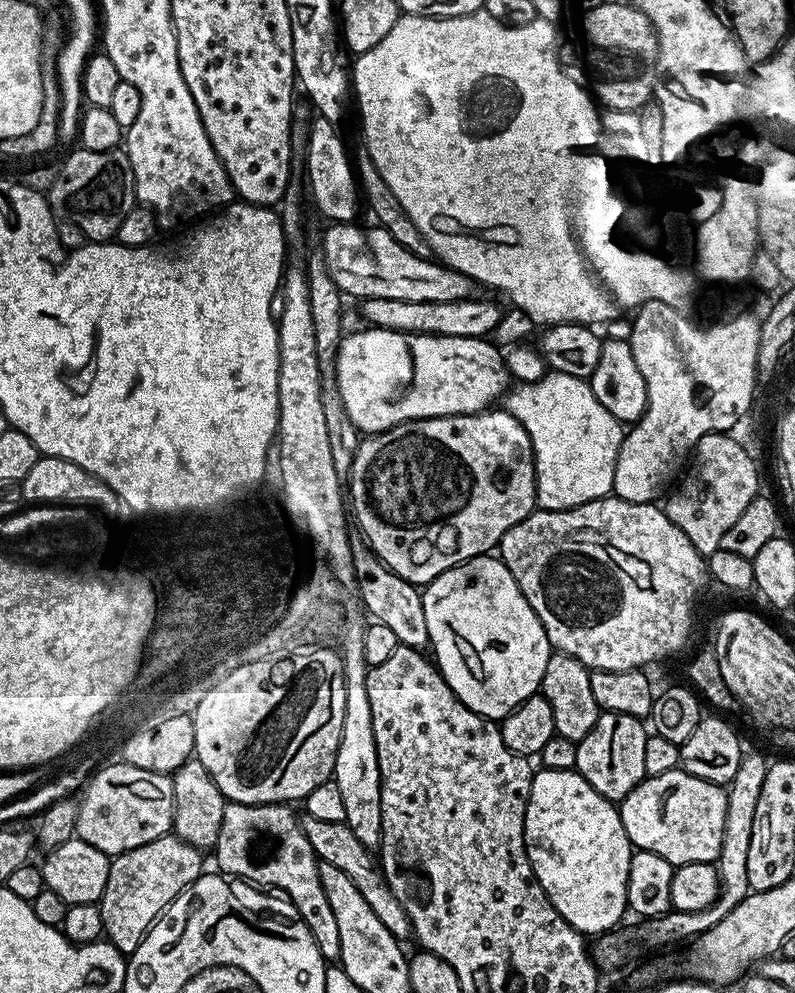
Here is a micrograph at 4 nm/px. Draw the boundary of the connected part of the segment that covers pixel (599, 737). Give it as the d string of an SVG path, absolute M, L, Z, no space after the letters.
M601 712L594 730L576 745L575 771L579 772L598 794L607 800L619 802L643 782L646 770L646 738L650 735L645 721L639 716Z

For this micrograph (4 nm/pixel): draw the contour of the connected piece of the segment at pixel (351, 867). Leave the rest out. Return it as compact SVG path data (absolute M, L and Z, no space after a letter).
M307 815L300 820L300 828L306 834L317 857L323 863L338 866L338 870L342 870L342 874L346 874L346 878L350 878L350 882L358 886L358 894L366 898L370 910L378 914L382 926L386 926L386 930L390 930L390 934L394 934L397 940L407 941L406 938L409 939L412 936L410 918L406 918L406 910L402 902L394 898L394 890L390 890L390 886L385 882L381 869L378 867L377 857L366 846L362 846L358 838L354 838L354 830L350 830L345 823L321 822L318 818L310 818Z

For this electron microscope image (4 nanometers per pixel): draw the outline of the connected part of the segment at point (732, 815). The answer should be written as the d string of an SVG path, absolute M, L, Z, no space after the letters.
M752 752L741 755L740 765L738 766L738 774L734 774L732 783L727 785L728 801L726 802L726 830L722 836L722 850L718 864L720 873L720 893L718 898L710 906L706 906L706 910L694 910L693 912L677 912L669 910L663 916L653 916L645 919L644 924L637 932L620 932L621 930L613 930L611 932L602 932L595 937L590 944L590 955L592 963L596 965L601 973L616 972L632 955L636 952L636 947L639 944L649 944L650 947L656 948L659 945L672 944L678 940L691 942L697 936L706 934L706 930L710 930L710 926L718 926L718 922L722 922L722 918L726 918L726 914L730 914L730 910L734 910L734 906L738 906L738 902L742 902L742 898L746 898L750 891L748 887L748 879L746 878L746 862L748 856L746 853L750 851L750 833L754 830L754 810L758 806L758 793L762 791L762 782L766 782L766 770L768 769L769 761L763 760L758 753Z

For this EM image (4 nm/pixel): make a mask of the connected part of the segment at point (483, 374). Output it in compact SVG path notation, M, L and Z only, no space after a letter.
M386 328L350 331L337 348L337 384L360 434L385 432L411 420L487 412L510 388L505 353L485 338L414 336Z

